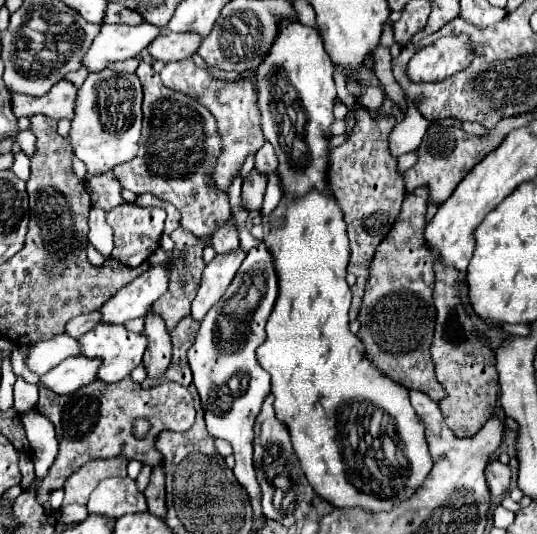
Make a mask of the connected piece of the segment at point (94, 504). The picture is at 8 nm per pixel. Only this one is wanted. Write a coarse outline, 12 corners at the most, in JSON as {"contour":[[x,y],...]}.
{"contour":[[130,477],[104,479],[88,501],[90,515],[146,511]]}

